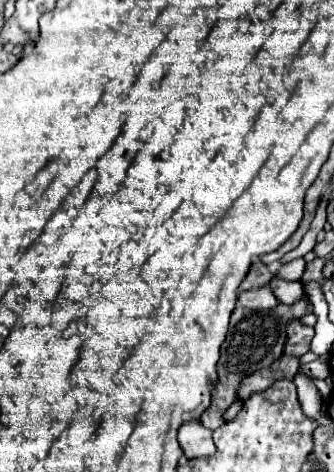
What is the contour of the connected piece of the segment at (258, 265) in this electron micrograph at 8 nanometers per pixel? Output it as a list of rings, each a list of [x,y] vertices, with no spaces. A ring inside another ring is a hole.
[[[253,257],[253,263],[251,263],[251,269],[247,273],[247,277],[243,279],[243,283],[239,285],[239,291],[247,291],[247,289],[255,289],[255,287],[263,287],[263,285],[269,285],[271,281],[271,273],[269,269],[261,263],[259,257]]]

